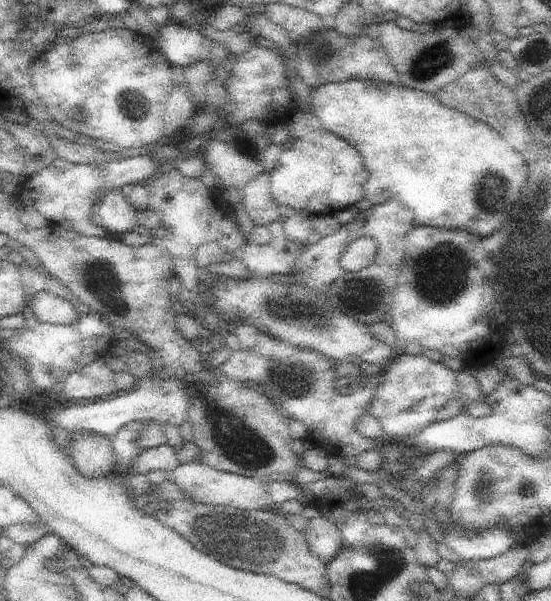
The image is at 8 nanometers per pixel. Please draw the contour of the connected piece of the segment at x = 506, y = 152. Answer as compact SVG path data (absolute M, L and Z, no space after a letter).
M379 80L329 83L312 90L308 102L302 106L311 110L316 124L357 148L369 172L365 197L373 206L383 205L389 198L398 198L407 210L413 212L416 225L467 230L482 240L489 238L495 228L501 226L509 206L519 198L521 188L529 178L525 158L491 126L465 112L443 106L436 96L403 84L387 84Z

